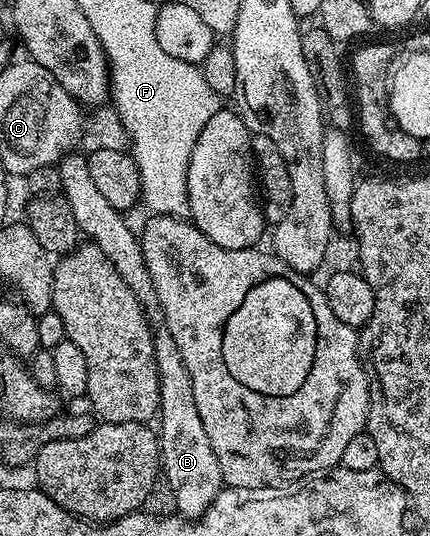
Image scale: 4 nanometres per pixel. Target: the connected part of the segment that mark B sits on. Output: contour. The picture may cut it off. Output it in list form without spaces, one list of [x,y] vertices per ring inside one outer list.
[[[71,153],[65,155],[56,166],[60,173],[60,183],[62,185],[61,196],[68,201],[72,209],[72,217],[76,217],[76,225],[79,232],[89,242],[98,246],[100,253],[112,261],[116,273],[124,277],[124,285],[132,289],[136,301],[140,301],[146,318],[150,321],[150,326],[154,332],[154,356],[156,357],[156,369],[158,370],[158,380],[160,381],[160,401],[158,402],[158,413],[156,416],[156,434],[158,437],[158,454],[160,456],[160,475],[170,486],[170,495],[174,498],[177,514],[185,515],[188,519],[198,519],[210,508],[212,501],[224,489],[222,474],[220,473],[220,461],[216,461],[216,453],[212,449],[212,441],[208,441],[208,432],[204,429],[204,421],[200,421],[200,413],[196,409],[196,397],[192,397],[192,377],[188,377],[188,369],[184,366],[184,359],[180,357],[180,349],[176,349],[176,341],[172,341],[172,333],[168,333],[164,313],[160,309],[160,297],[156,297],[156,285],[152,285],[152,277],[148,273],[148,265],[144,261],[144,253],[139,236],[132,228],[126,224],[127,216],[118,211],[96,189],[92,181],[92,173],[88,173],[88,158],[85,154]]]

